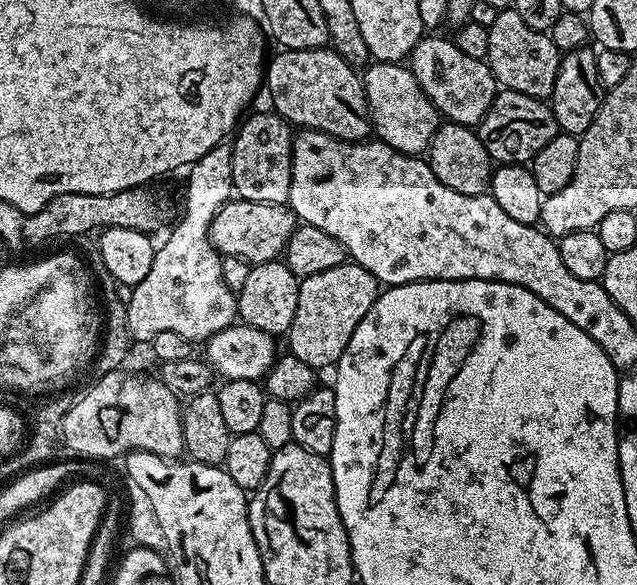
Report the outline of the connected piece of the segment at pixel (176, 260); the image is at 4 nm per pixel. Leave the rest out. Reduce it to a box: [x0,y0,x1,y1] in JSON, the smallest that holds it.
[126,141,238,344]

